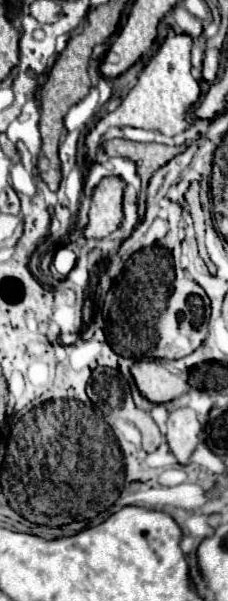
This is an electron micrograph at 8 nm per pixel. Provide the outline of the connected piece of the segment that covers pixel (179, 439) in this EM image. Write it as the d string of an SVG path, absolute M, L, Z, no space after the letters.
M178 408L170 412L166 438L168 438L170 450L176 454L180 464L186 464L190 460L192 452L198 446L200 432L202 432L202 426L196 412L192 412L190 408Z

